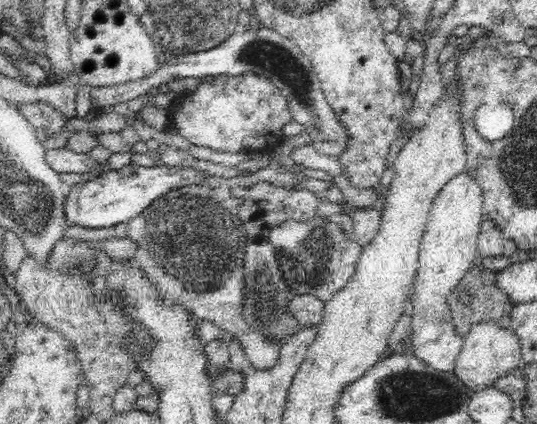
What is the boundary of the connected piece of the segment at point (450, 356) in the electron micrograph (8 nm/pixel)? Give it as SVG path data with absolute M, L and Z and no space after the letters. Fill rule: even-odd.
M464 171L450 179L438 192L428 215L426 229L420 239L418 269L412 287L412 307L410 307L411 354L438 371L452 372L456 367L457 356L464 346L465 339L458 336L453 325L448 297L452 295L452 291L458 287L468 272L475 268L472 261L478 254L478 234L484 218L482 188L476 182L476 178L472 178L468 172Z

